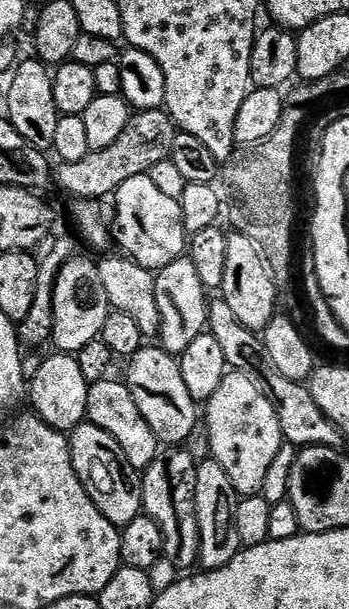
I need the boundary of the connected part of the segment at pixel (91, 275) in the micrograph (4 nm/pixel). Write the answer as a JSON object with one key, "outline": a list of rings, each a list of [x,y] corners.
{"outline":[[[74,257],[63,265],[59,277],[55,281],[55,325],[53,326],[52,346],[58,352],[78,353],[89,342],[99,339],[103,329],[103,321],[107,321],[111,310],[107,297],[107,289],[103,287],[103,279],[99,277],[99,269],[94,260]]]}

